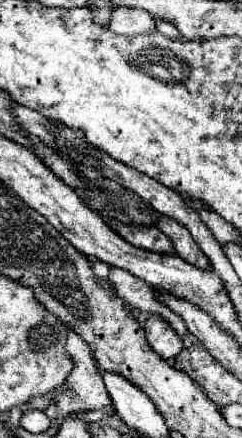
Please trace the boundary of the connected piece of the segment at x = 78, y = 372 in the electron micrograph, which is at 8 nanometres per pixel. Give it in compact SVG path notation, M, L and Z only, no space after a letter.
M68 328L66 354L74 360L74 368L72 368L70 376L64 382L64 390L58 392L58 400L54 402L56 416L54 416L52 422L62 422L66 418L66 414L70 414L74 410L98 410L98 408L104 408L104 406L112 404L112 400L110 400L110 396L108 396L108 392L104 388L102 376L96 370L96 364L94 364L94 356L90 352L90 346L86 344L86 340L74 328Z

